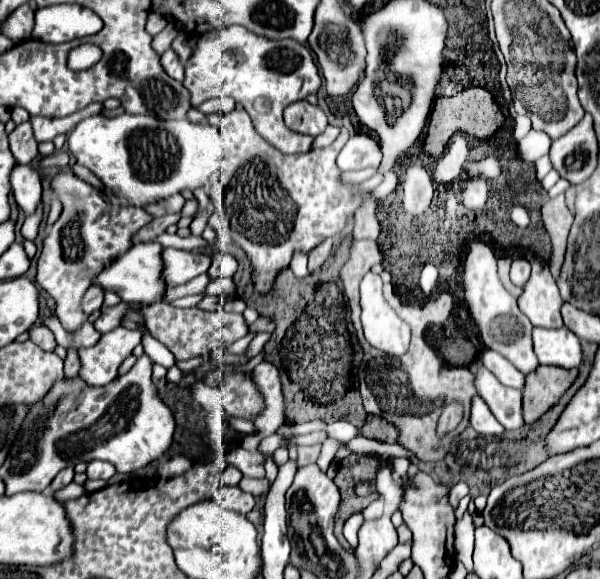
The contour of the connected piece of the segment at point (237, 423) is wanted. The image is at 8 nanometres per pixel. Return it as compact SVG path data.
M230 416L229 424L234 430L238 432L247 434L257 434L259 432L251 421L245 420L243 418Z

